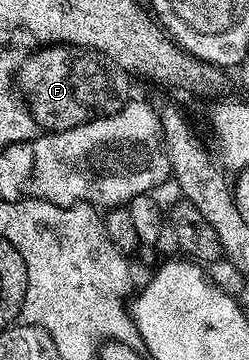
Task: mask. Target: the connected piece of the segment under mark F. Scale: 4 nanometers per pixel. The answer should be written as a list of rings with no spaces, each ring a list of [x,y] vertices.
[[[49,44],[38,54],[33,54],[26,60],[22,70],[19,70],[19,90],[27,99],[29,111],[33,113],[33,119],[37,121],[42,131],[70,130],[79,124],[87,124],[96,118],[106,118],[124,108],[130,101],[129,82],[130,75],[120,70],[109,59],[101,57],[96,50],[86,50],[83,46],[62,46]]]

